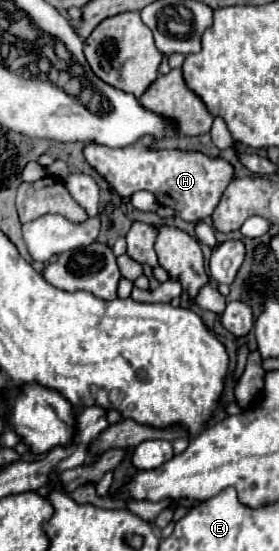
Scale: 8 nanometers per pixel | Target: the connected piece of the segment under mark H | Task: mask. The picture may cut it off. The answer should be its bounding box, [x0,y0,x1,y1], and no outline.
[84,135,234,223]

